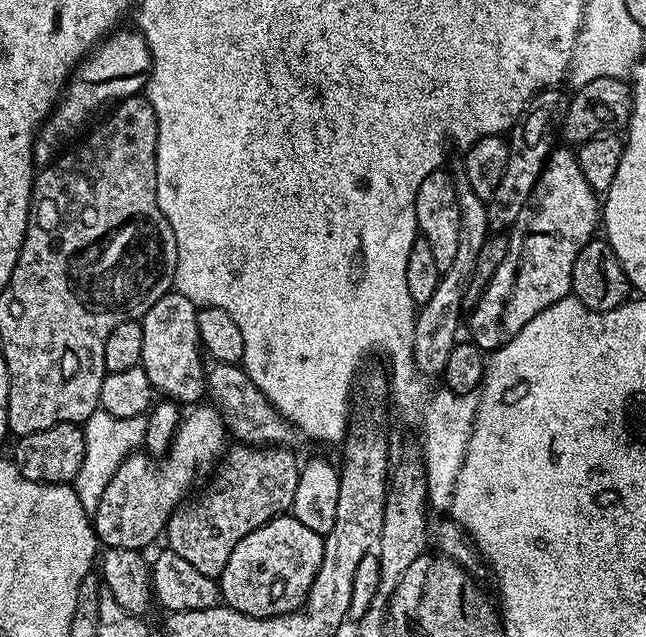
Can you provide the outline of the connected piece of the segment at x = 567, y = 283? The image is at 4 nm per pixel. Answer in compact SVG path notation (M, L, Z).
M557 146L549 154L542 174L530 194L530 202L522 206L518 222L510 230L506 258L494 270L494 278L471 309L466 328L472 331L471 343L481 350L495 350L510 342L534 314L554 306L572 290L572 267L578 250L597 235L602 224L602 200L586 182L578 166L575 151Z

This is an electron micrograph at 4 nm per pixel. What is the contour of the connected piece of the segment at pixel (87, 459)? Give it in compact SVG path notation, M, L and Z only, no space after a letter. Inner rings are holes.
M101 408L84 422L82 426L84 429L82 466L79 467L78 474L72 481L72 487L88 515L95 515L98 503L102 500L102 493L117 472L118 466L143 445L147 425L145 415L138 418L115 418Z

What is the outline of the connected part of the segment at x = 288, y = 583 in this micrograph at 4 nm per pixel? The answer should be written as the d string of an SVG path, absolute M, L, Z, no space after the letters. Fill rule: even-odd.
M294 515L275 516L270 522L258 526L258 530L246 534L246 538L234 546L234 554L226 558L226 566L218 577L220 600L227 607L259 620L292 612L308 597L308 588L318 574L318 566L322 566L323 549L324 537L307 526L302 526L302 522L298 522Z

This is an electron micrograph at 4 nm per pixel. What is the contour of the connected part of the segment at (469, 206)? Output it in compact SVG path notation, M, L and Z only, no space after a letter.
M456 162L450 168L454 190L458 194L458 214L460 225L458 226L458 250L454 253L454 262L443 269L440 274L437 290L431 295L430 300L418 308L416 313L416 325L414 326L414 366L421 377L439 377L446 370L446 361L450 358L450 350L458 343L456 336L462 332L462 316L465 311L464 295L466 286L474 274L474 262L478 262L478 254L482 251L482 242L490 235L488 227L488 205L474 189L470 187L470 181L466 179L466 170L463 163Z

